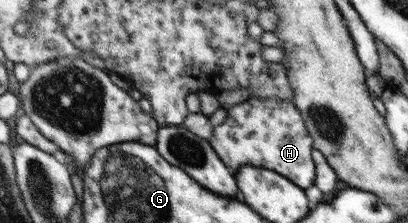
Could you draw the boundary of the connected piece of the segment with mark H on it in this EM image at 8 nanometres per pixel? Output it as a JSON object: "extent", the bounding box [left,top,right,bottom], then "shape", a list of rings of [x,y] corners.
{"extent":[208,97,316,191],"shape":[[[249,97],[245,102],[226,109],[224,121],[212,130],[208,144],[233,173],[242,166],[261,166],[288,178],[304,191],[316,179],[312,159],[312,138],[296,105],[277,97]]]}

